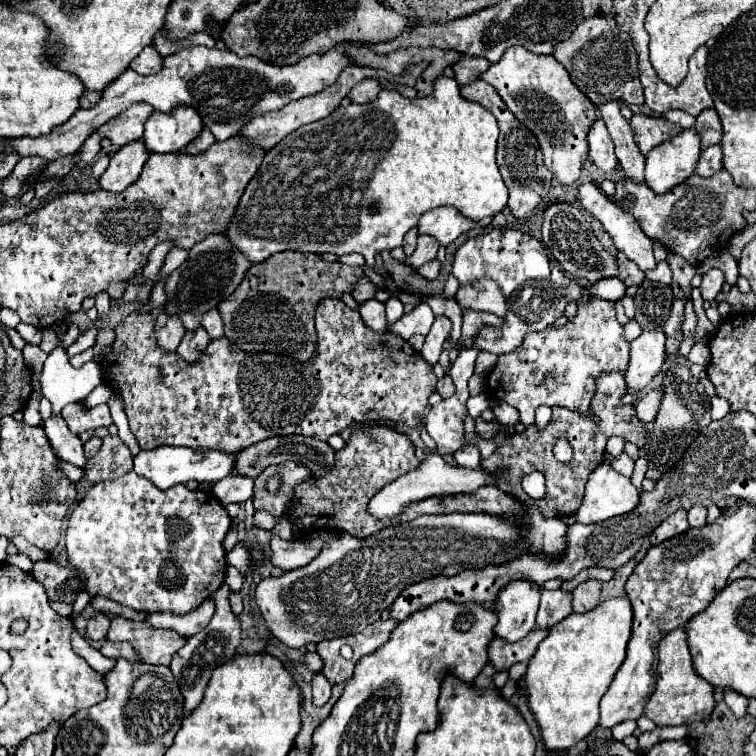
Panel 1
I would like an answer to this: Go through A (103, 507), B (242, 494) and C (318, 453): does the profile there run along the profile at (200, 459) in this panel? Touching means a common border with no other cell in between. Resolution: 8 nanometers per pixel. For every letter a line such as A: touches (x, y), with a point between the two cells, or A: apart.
A: touches (153, 482)
B: touches (223, 478)
C: touches (234, 464)

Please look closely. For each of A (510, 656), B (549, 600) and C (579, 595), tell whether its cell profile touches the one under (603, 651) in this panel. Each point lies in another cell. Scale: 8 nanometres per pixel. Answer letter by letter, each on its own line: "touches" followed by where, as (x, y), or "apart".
A: touches (538, 645)
B: touches (560, 621)
C: touches (587, 610)

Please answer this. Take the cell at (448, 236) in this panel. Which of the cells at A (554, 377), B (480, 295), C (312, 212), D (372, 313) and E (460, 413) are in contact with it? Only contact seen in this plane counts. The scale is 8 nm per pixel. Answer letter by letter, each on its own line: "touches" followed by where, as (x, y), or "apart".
A: apart
B: apart
C: touches (457, 211)
D: apart
E: apart

